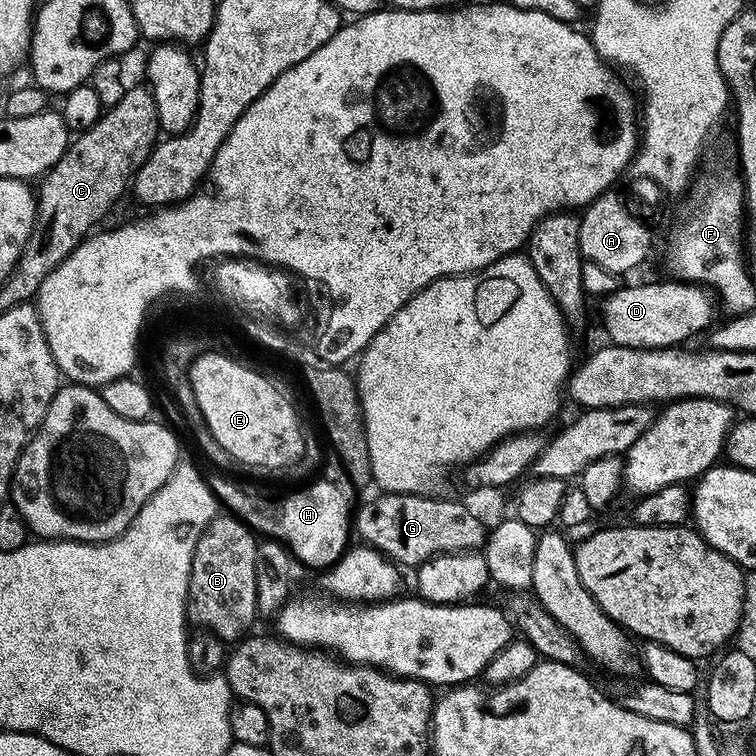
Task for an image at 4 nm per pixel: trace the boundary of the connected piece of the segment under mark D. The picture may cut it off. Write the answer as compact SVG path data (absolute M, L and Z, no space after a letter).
M677 280L670 282L650 282L638 286L623 286L613 289L608 298L602 304L602 316L605 324L610 327L609 340L617 347L667 348L683 345L692 334L698 334L705 329L707 331L713 321L714 302L707 293L707 289L699 285Z

